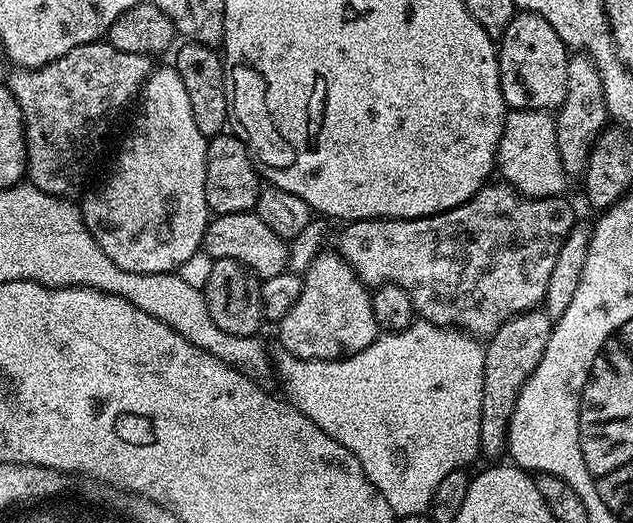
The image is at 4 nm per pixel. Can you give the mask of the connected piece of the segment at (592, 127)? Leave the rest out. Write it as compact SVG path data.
M575 52L567 59L569 64L569 84L565 100L554 115L557 132L557 150L561 152L561 162L568 175L582 176L587 171L589 152L599 138L599 133L608 125L609 115L605 104L603 80L592 58L582 52Z

